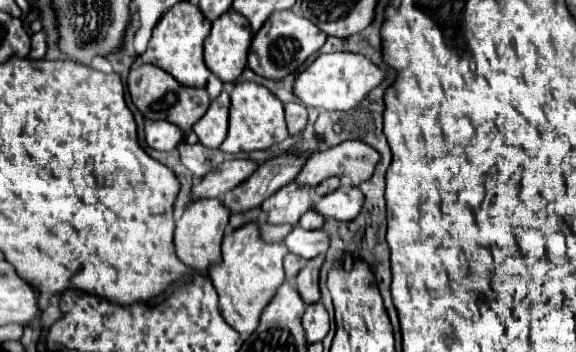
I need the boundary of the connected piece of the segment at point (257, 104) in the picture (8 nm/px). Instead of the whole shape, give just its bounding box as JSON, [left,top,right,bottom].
[220,81,288,153]

